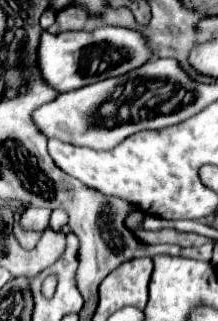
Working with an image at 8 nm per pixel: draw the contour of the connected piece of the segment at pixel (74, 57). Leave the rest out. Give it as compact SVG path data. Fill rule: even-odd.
M101 26L95 32L63 32L57 36L43 32L39 46L39 68L43 78L59 92L77 90L87 84L127 74L147 64L151 58L155 58L155 54L143 34L121 26Z

